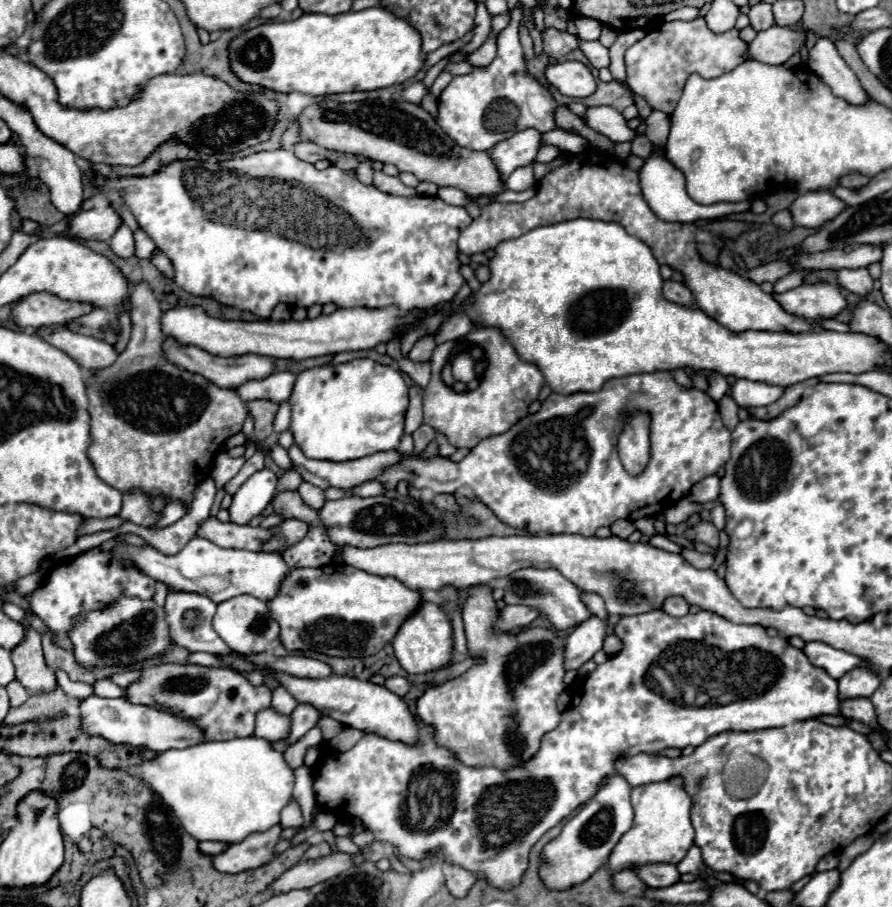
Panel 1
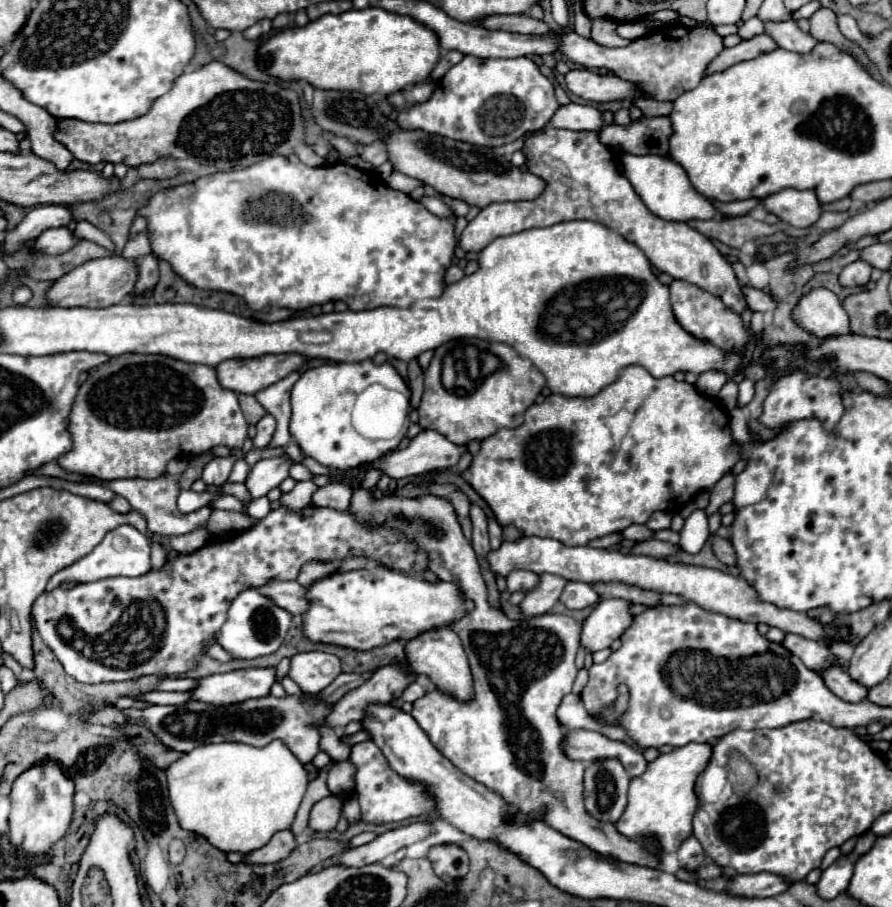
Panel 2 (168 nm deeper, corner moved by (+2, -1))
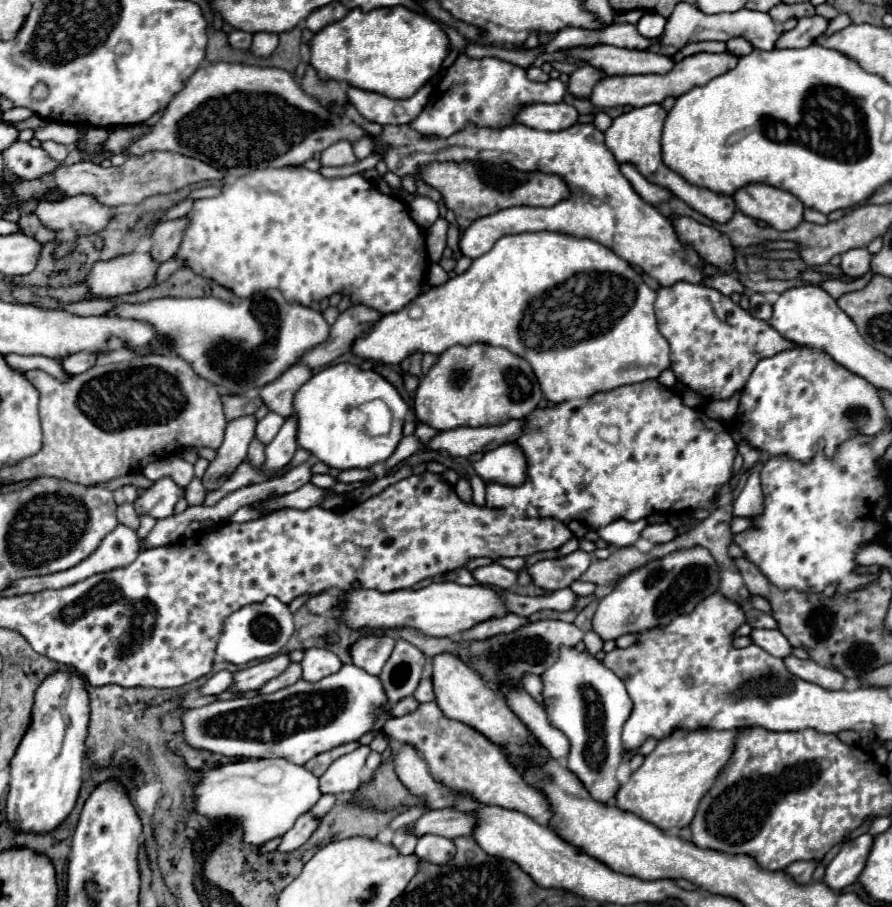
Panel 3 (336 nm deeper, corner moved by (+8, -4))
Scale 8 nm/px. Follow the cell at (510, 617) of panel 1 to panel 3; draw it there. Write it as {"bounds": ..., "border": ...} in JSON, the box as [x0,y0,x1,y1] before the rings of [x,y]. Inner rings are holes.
{"bounds":[528,549,592,591],"border":[[[576,549],[574,553],[560,559],[544,559],[528,567],[532,581],[548,591],[566,589],[572,581],[576,581],[592,563],[590,553]]]}

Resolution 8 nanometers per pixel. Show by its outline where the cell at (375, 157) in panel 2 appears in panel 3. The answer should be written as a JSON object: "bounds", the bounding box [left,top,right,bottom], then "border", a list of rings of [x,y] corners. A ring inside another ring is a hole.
{"bounds":[410,55,566,137],"border":[[[458,55],[444,79],[434,87],[424,111],[410,123],[410,127],[424,135],[438,137],[450,137],[466,123],[474,123],[478,127],[506,127],[516,123],[518,107],[528,103],[560,103],[564,93],[566,87],[560,79],[536,83],[526,77],[522,67],[500,61],[496,57],[470,59],[466,55]]]}

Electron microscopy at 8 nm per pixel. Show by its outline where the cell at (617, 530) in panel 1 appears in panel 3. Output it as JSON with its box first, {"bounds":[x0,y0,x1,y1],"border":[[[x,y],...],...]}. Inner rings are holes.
{"bounds":[642,523,676,543],"border":[[[656,523],[656,525],[646,525],[642,531],[642,537],[652,541],[652,543],[668,543],[676,537],[676,529],[670,523]]]}

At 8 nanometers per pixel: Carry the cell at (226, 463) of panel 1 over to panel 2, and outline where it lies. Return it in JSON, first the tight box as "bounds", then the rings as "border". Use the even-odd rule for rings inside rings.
{"bounds":[254,414,276,448],"border":[[[266,414],[258,424],[256,424],[256,438],[254,438],[254,448],[266,448],[268,446],[268,442],[270,442],[270,438],[272,438],[272,434],[274,434],[274,430],[276,430],[276,420],[270,416],[270,414]]]}

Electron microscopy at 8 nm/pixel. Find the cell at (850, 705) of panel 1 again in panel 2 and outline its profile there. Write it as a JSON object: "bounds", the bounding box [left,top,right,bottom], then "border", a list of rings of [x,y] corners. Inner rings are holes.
{"bounds":[818,668,868,702],"border":[[[828,668],[828,670],[822,670],[822,672],[818,672],[820,676],[822,676],[822,680],[826,682],[826,686],[838,696],[838,698],[842,698],[842,700],[846,700],[846,702],[862,702],[862,700],[866,700],[866,694],[868,694],[868,690],[862,686],[862,684],[858,684],[858,682],[854,682],[850,676],[848,676],[848,672],[846,670],[840,670],[840,668]]]}

